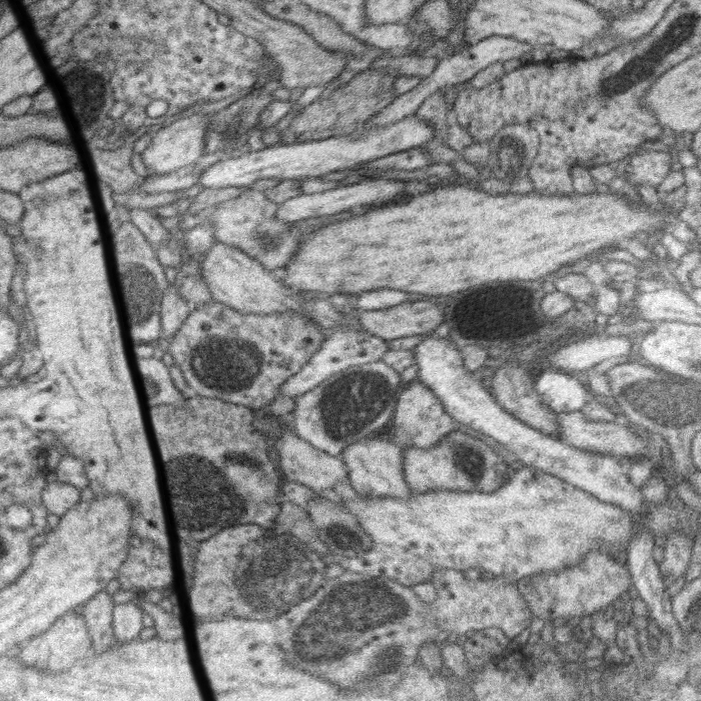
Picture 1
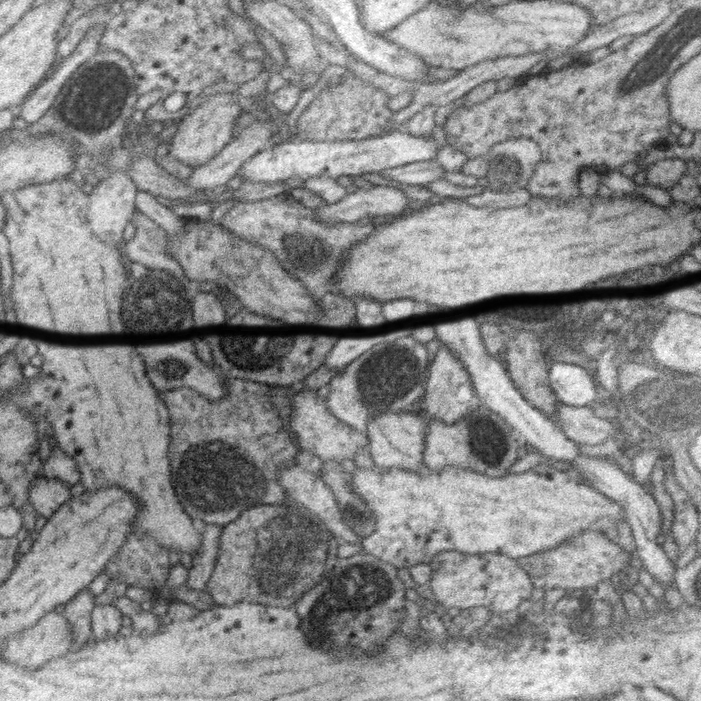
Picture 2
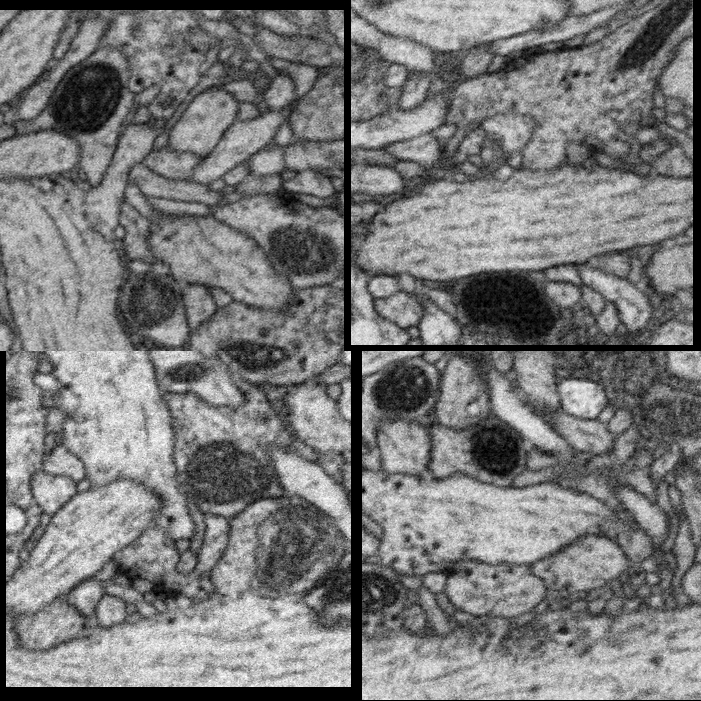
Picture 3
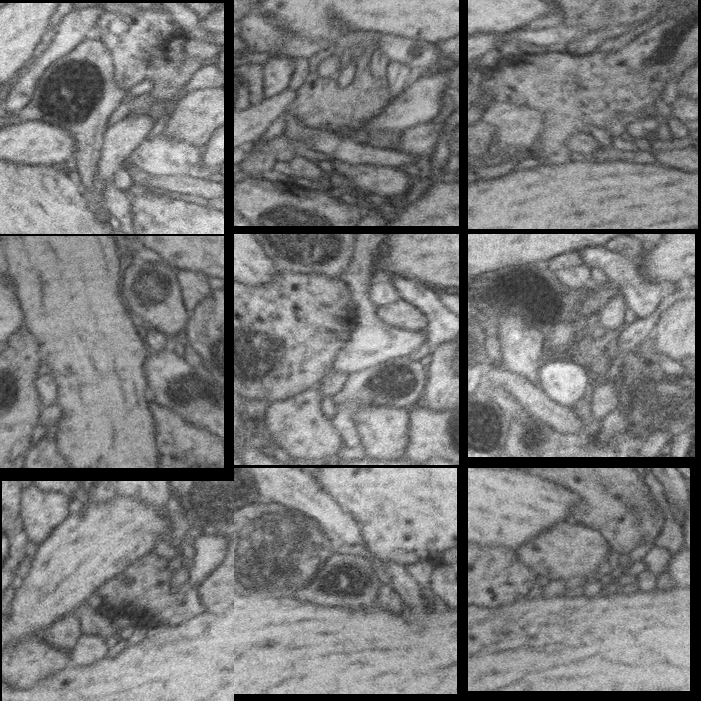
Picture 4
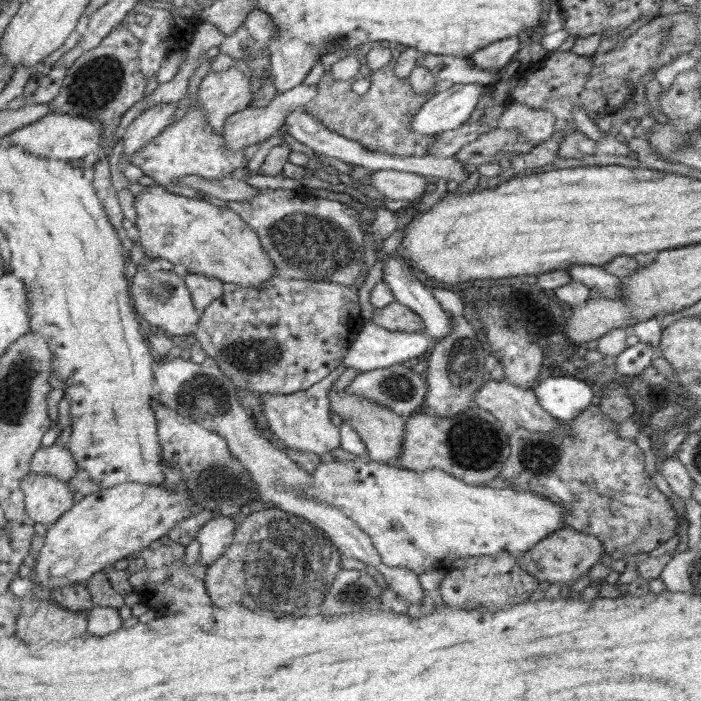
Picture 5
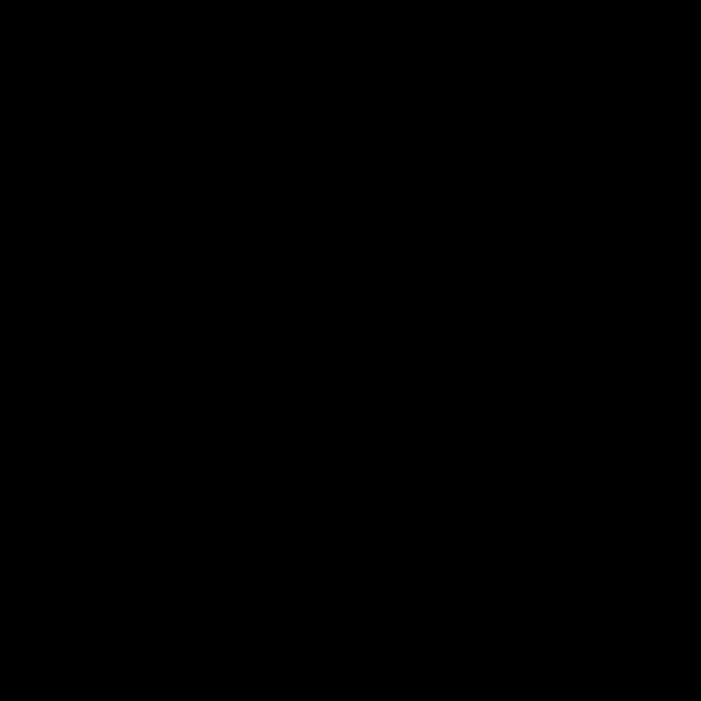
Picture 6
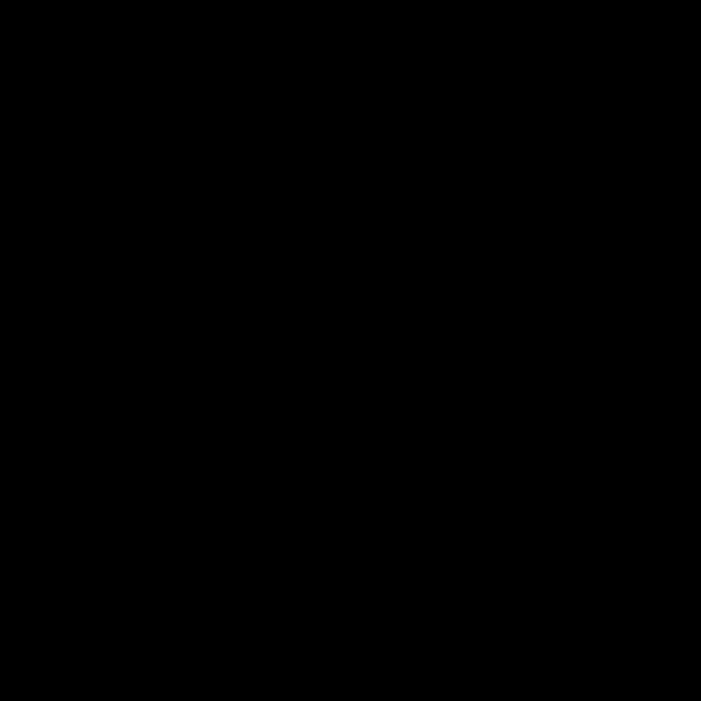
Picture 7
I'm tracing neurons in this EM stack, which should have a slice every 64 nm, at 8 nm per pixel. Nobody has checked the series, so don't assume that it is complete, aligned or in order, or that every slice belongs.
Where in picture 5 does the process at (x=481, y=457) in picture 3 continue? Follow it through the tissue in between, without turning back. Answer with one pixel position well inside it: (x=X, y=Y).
(x=473, y=446)

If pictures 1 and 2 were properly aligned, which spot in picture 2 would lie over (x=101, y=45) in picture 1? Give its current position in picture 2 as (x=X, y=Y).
(x=119, y=41)

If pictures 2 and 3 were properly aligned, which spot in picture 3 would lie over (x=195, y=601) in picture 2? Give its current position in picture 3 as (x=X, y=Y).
(x=200, y=593)

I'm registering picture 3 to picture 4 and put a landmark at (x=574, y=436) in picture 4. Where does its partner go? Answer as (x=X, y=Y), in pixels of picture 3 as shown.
(x=592, y=448)

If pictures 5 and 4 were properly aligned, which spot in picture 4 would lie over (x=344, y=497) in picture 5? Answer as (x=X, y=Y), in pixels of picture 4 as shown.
(x=338, y=487)

